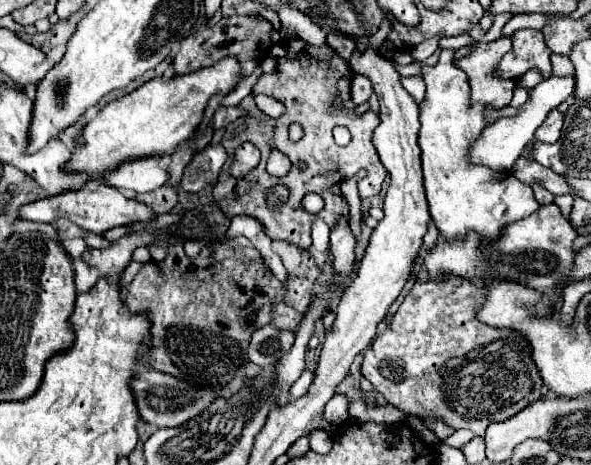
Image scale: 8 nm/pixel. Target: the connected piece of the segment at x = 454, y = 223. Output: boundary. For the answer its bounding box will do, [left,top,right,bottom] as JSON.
[418,49,540,241]

